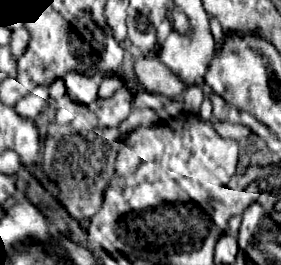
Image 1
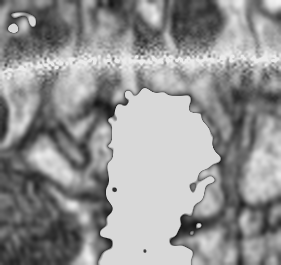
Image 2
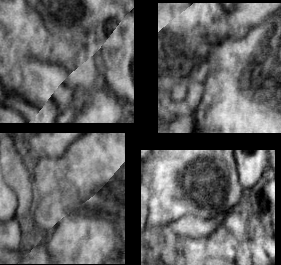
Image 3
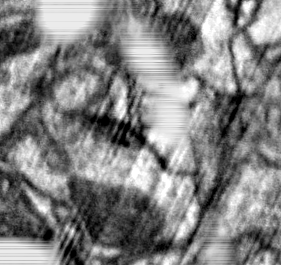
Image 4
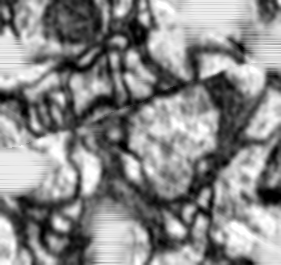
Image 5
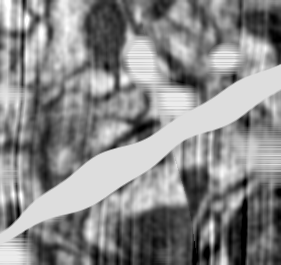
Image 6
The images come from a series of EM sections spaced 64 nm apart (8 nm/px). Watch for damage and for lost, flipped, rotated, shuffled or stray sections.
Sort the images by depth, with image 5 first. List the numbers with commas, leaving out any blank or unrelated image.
5, 3, 2, 4, 6, 1

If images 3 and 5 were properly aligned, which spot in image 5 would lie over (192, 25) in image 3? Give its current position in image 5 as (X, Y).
(196, 146)

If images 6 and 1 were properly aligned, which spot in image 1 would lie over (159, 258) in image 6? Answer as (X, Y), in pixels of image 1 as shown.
(165, 249)

